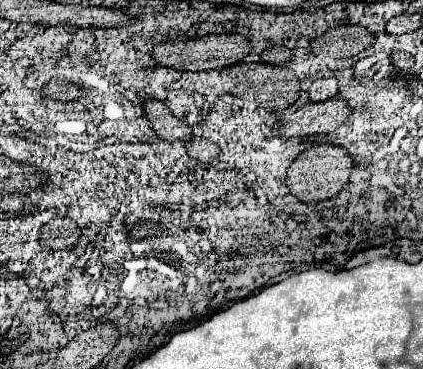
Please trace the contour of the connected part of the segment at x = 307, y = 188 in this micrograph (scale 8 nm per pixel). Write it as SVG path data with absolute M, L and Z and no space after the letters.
M323 133L299 137L299 157L287 169L287 189L295 193L297 201L315 203L323 201L323 197L335 197L337 203L339 193L351 193L351 177L355 177L351 157L347 157L347 149L339 149L339 141L331 141L331 133L327 133L327 141L323 141Z

